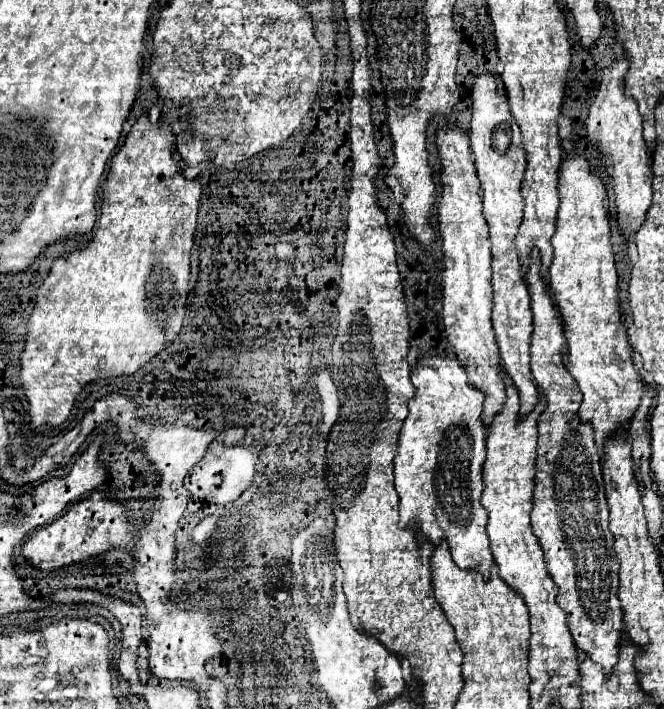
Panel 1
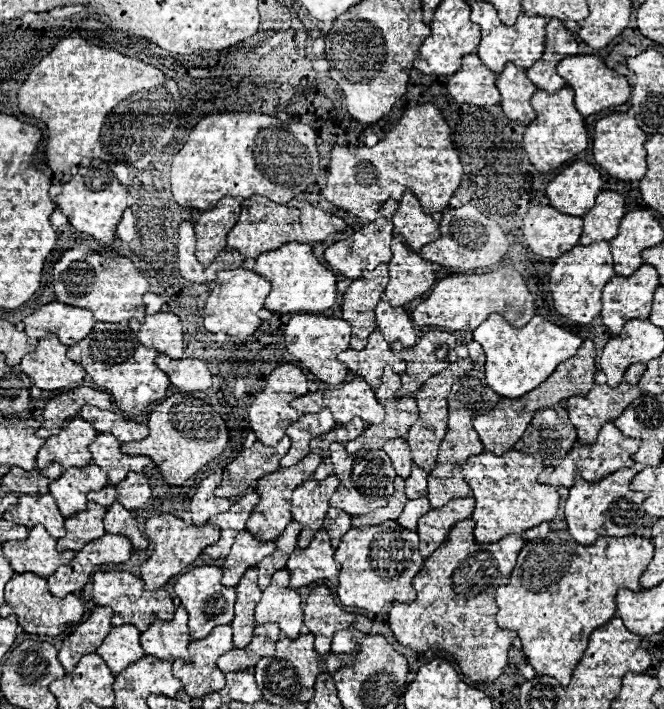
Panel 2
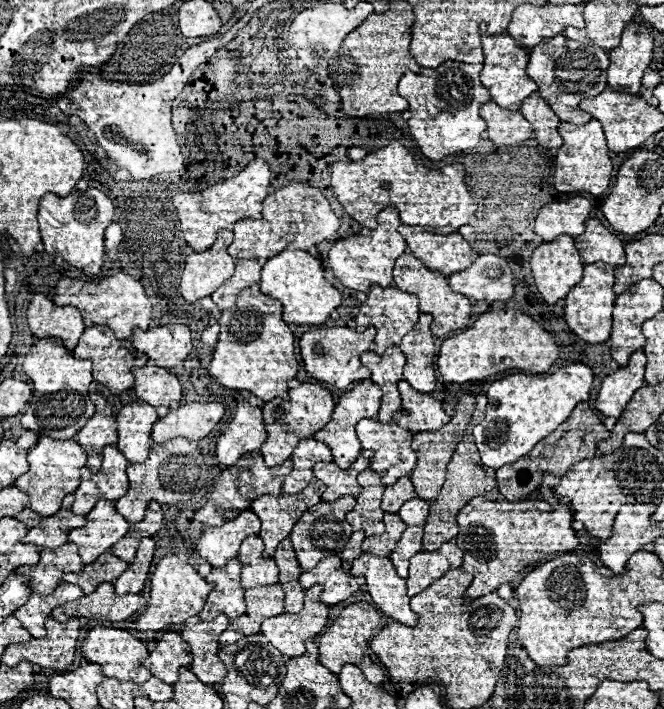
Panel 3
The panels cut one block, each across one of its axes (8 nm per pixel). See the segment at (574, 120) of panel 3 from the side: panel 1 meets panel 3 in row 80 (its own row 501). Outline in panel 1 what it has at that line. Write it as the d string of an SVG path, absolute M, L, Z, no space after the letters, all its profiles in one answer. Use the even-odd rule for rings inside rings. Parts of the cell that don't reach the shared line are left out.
M532 252L532 262L528 270L528 288L532 300L534 332L532 332L532 376L542 396L546 396L546 408L538 418L538 458L536 458L536 488L534 488L534 508L532 508L532 528L544 550L546 568L560 588L556 602L568 614L568 626L576 646L590 656L596 664L604 668L604 674L610 676L612 668L618 664L620 636L622 636L622 608L618 600L618 564L614 552L614 536L608 530L608 504L604 494L602 464L598 448L592 440L592 426L578 420L578 408L582 404L582 392L578 382L570 376L564 364L564 332L562 322L556 316L552 298L548 296L544 282L540 280L540 258Z

